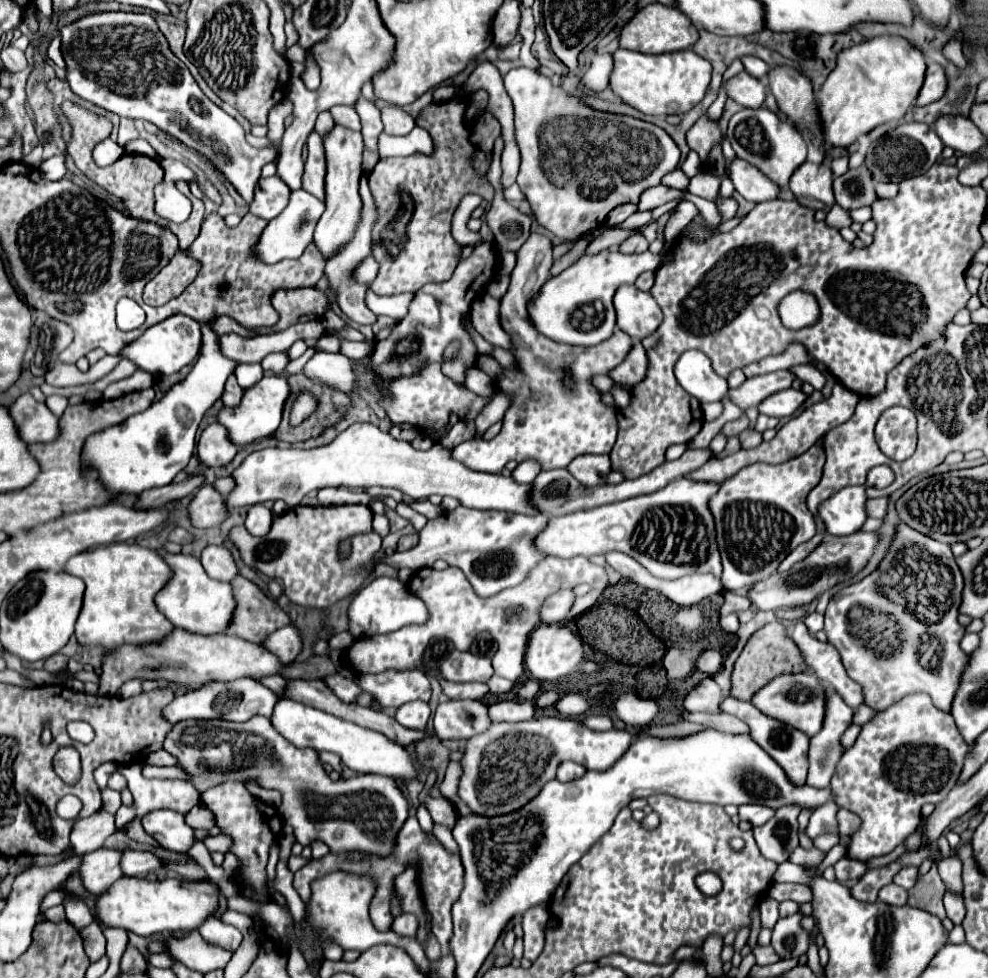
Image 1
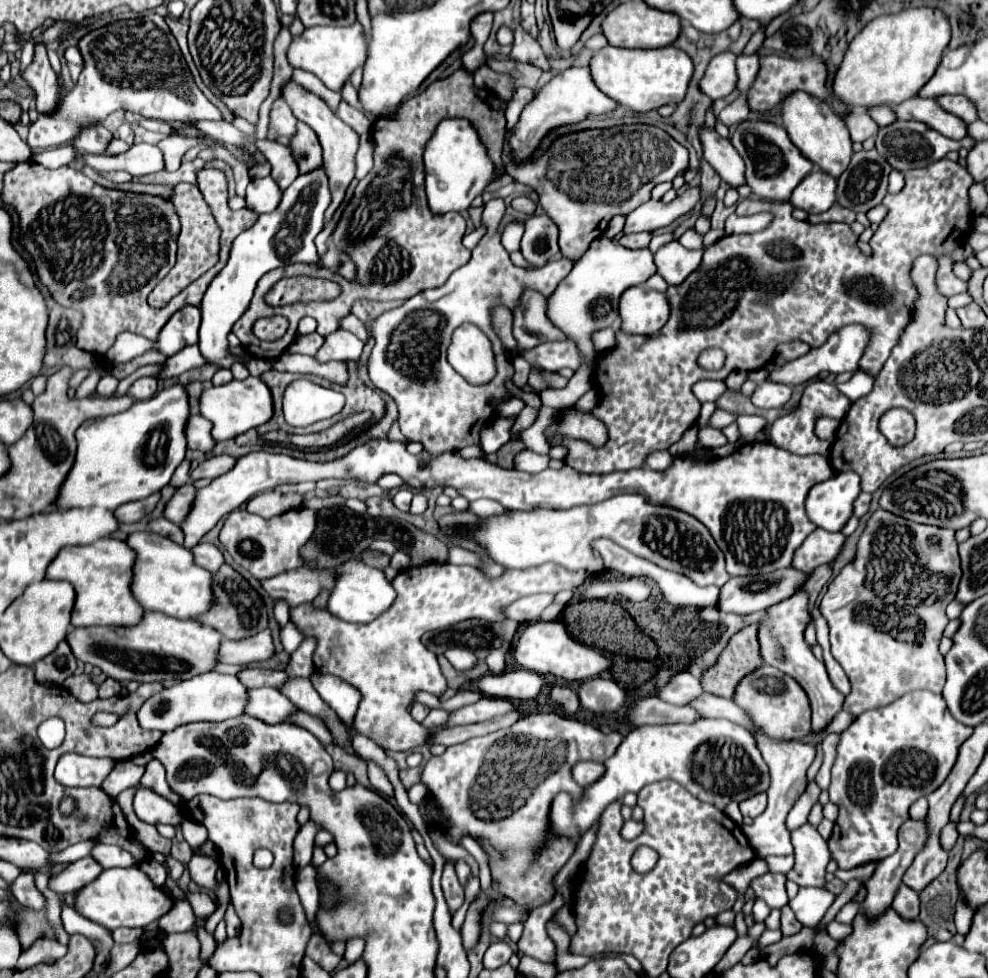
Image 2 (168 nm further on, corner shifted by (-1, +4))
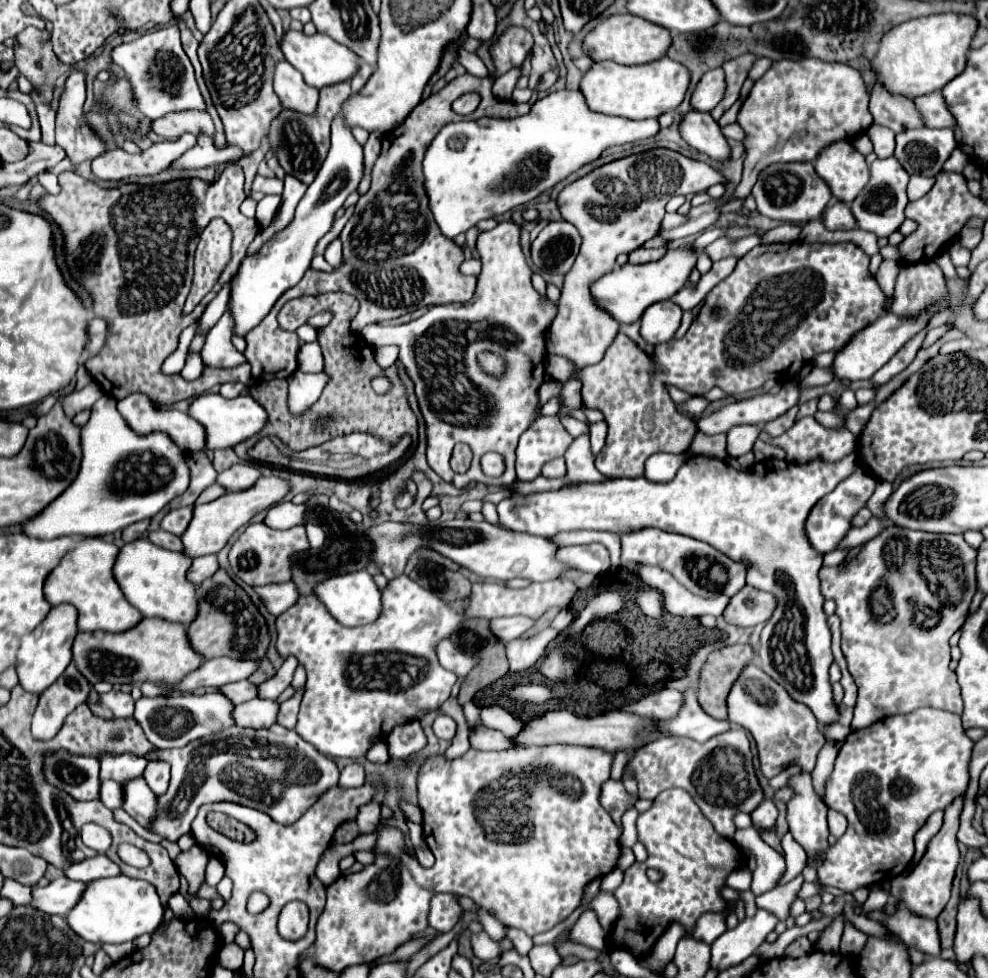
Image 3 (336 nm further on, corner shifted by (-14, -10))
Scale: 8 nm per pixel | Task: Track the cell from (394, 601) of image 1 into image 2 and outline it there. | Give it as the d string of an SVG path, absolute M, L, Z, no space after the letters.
M351 561L339 569L337 585L331 591L327 607L333 615L347 623L371 623L375 617L383 615L389 609L389 605L393 605L393 601L395 589L381 569L369 567L363 561Z

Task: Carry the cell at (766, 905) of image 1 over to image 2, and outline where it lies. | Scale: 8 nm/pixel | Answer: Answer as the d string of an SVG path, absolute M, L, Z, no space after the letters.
M767 873L763 877L753 879L751 887L755 889L757 897L761 897L771 909L781 909L789 903L785 893L785 875L781 873Z

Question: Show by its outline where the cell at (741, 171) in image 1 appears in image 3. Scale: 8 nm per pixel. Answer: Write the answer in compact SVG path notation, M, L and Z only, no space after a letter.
M688 111L680 125L678 125L680 137L700 153L710 155L712 159L728 159L730 157L730 147L720 131L720 125L712 119L710 113L702 111Z

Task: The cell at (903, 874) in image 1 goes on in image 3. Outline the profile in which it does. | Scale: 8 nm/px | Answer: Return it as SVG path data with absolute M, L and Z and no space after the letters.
M958 797L944 811L946 813L944 825L938 831L938 835L932 837L932 841L930 841L924 857L920 859L920 863L908 875L900 875L900 877L890 881L890 899L900 901L914 915L920 915L920 917L926 917L926 919L936 919L950 899L954 871L956 871L956 865L960 861L960 851L958 851L958 845L956 845L958 843L956 833L958 833L958 819L960 819L962 803L964 803L964 797Z

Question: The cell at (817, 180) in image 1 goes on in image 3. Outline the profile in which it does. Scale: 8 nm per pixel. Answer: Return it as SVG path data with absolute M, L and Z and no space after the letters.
M842 201L830 203L830 207L824 211L822 223L830 231L836 231L836 229L842 229L842 231L856 229L856 219L854 219L854 215L850 211L850 205L848 203L842 203Z

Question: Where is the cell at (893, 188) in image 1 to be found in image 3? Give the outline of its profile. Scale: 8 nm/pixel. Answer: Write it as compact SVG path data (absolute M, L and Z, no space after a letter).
M912 175L910 177L910 183L908 183L908 199L910 201L916 201L920 199L922 195L926 195L934 185L934 177L928 179L928 177L922 177L922 175Z

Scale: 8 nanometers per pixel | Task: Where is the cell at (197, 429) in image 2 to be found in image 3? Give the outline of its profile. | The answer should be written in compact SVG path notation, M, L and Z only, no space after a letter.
M132 393L124 399L118 401L118 411L124 417L124 421L128 423L128 427L132 431L136 431L138 435L150 435L152 431L160 431L160 433L168 433L168 437L182 449L182 451L200 451L204 449L204 427L200 423L196 423L194 419L190 419L184 411L180 409L160 409L154 407L152 401L148 399L148 395L144 393Z

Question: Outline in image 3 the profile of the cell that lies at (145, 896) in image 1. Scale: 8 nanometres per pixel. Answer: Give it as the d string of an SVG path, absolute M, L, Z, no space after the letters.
M116 875L86 883L84 897L80 897L80 903L76 903L76 907L72 907L72 911L66 915L66 923L82 939L104 945L134 941L144 933L152 933L162 923L162 915L164 909L160 897L148 881Z

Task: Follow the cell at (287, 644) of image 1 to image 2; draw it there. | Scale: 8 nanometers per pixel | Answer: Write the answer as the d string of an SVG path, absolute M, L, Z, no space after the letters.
M265 629L257 633L255 637L239 639L239 641L223 641L219 651L221 663L237 663L237 665L249 665L249 663L261 663L275 655L275 645L271 631Z

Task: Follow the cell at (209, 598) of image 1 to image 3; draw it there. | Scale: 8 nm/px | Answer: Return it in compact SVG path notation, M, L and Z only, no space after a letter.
M140 539L126 543L118 551L114 563L114 579L120 585L124 597L144 617L160 617L166 621L188 625L196 617L196 587L186 579L188 567L188 557L172 553L168 549L160 549L152 545L148 539Z

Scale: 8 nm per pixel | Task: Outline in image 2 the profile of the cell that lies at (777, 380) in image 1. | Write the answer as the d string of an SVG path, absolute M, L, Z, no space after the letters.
M849 325L841 331L837 331L835 335L829 337L829 341L823 345L823 347L817 347L817 349L811 349L807 355L795 359L795 361L789 361L785 365L775 365L775 363L767 363L767 381L771 383L783 383L783 385L801 385L801 383L807 383L811 379L815 379L821 371L827 371L827 373L845 373L845 371L857 371L857 361L867 345L867 329L861 327L861 325Z

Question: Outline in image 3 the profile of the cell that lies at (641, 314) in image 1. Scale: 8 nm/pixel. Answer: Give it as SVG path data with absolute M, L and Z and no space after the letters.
M658 301L656 305L650 305L642 315L642 337L650 345L666 343L674 337L682 323L682 309L674 301Z

